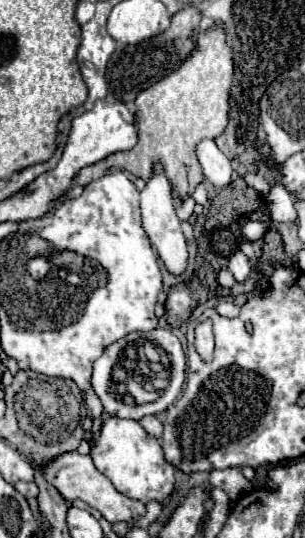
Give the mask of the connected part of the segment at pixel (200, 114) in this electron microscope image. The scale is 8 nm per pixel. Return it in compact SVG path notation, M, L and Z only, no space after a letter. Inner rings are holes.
M209 29L199 33L197 49L187 61L169 73L159 83L151 85L135 99L139 143L131 151L113 153L99 163L83 167L75 175L75 183L85 187L93 179L103 177L111 169L125 169L143 181L155 175L155 163L163 165L165 177L171 183L175 197L189 197L199 183L203 183L203 169L195 155L195 145L205 137L219 137L227 127L229 87L233 79L233 59L225 43L223 29Z

